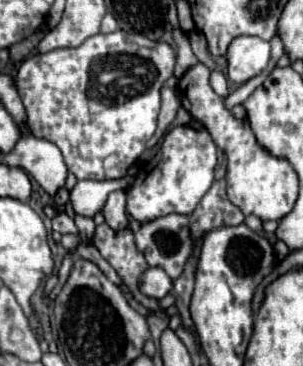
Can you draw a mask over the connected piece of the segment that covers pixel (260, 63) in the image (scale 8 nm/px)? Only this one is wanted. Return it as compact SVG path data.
M242 35L236 37L226 53L228 79L242 85L248 79L260 75L270 61L270 43L260 37Z

